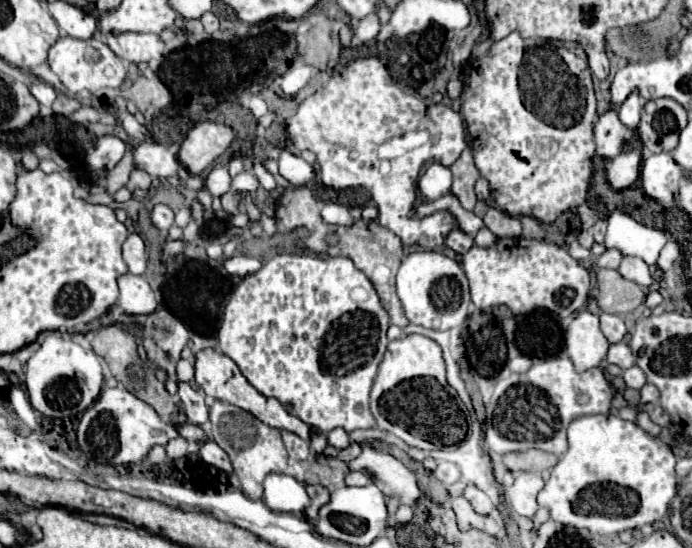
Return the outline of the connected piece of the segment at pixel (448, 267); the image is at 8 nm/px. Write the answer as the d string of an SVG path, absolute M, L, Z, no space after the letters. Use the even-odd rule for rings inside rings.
M414 251L410 253L396 273L396 293L402 301L406 319L414 325L430 327L436 331L462 325L470 313L468 279L456 259L438 251Z

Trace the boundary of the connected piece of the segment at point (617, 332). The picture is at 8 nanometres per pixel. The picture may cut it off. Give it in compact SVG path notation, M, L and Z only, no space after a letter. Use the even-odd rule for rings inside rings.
M602 313L600 315L600 329L610 343L618 343L626 335L626 325L624 325L624 319L620 315Z

